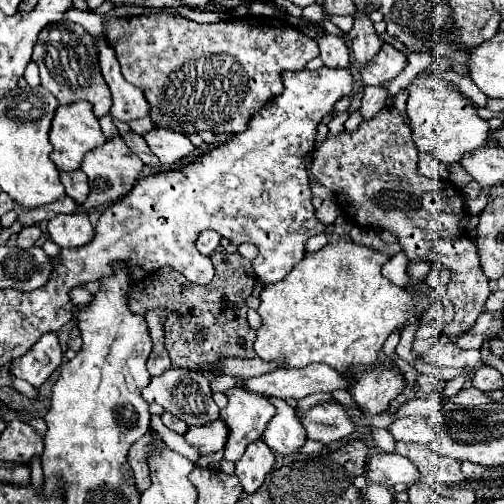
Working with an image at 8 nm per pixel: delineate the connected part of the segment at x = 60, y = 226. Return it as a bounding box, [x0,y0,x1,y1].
[48,213,94,247]

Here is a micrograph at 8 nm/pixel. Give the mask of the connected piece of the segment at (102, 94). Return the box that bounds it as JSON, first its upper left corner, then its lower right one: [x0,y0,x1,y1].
[32,19,112,119]

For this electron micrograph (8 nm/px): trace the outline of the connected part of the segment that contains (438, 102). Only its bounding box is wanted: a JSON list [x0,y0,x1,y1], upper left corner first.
[406,73,490,167]

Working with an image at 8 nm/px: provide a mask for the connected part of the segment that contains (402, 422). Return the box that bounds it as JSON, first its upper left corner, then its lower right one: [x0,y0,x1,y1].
[388,415,434,443]

